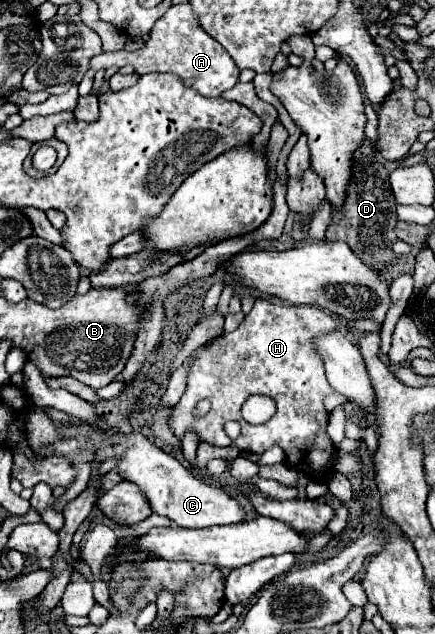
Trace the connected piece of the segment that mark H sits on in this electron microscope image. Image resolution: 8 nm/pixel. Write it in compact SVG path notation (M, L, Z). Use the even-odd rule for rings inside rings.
M257 299L251 313L245 315L243 323L239 325L237 331L233 333L223 333L221 337L213 339L209 345L197 349L197 359L193 361L187 377L187 391L183 393L181 401L173 407L169 427L171 431L181 439L189 427L195 427L199 433L201 441L207 441L211 445L227 447L227 445L237 445L241 451L251 451L251 453L263 453L273 445L281 445L283 451L287 453L287 465L305 471L313 479L327 479L331 471L331 461L333 461L333 443L327 435L327 421L329 421L329 411L323 407L323 399L329 393L335 393L333 387L329 387L327 377L325 377L325 367L323 361L315 349L315 337L335 329L335 321L331 315L317 307L297 307L289 303L271 303L265 299ZM251 395L267 395L277 403L277 413L273 419L269 419L263 425L249 425L241 417L241 405L245 403L247 397ZM201 399L211 399L211 411L205 417L193 417L193 409ZM227 421L237 421L241 425L241 435L231 441L229 435L225 433L223 425Z

